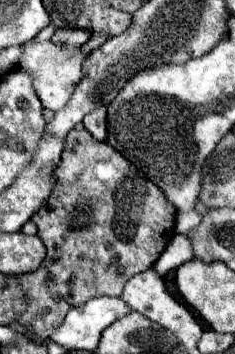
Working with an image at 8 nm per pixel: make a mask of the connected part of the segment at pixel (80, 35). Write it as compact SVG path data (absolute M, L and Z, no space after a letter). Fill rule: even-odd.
M62 28L62 30L56 30L56 34L52 36L52 42L58 42L58 44L68 44L68 46L82 46L90 40L90 30L84 30L84 28Z

